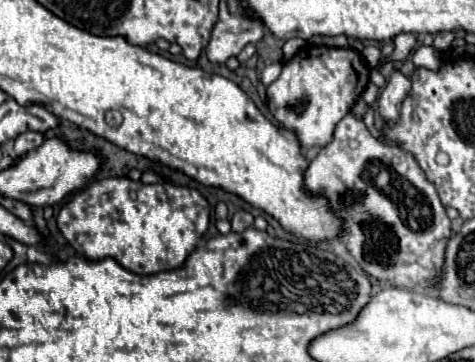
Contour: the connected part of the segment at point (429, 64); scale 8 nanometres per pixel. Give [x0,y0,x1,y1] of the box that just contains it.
[412,45,442,69]

